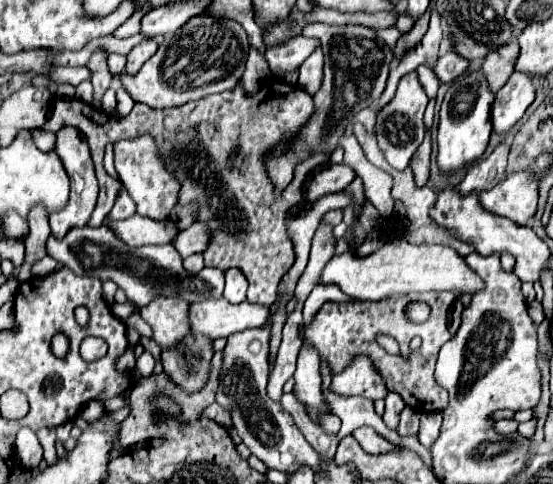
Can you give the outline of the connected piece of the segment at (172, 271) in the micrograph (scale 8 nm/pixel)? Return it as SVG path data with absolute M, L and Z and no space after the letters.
M106 225L102 227L80 227L72 229L62 241L50 235L46 243L48 255L56 261L62 261L68 269L76 275L92 275L100 281L112 279L120 289L126 291L126 297L134 301L138 307L150 303L156 295L164 297L180 297L186 301L200 301L200 299L218 299L222 297L224 289L224 273L216 267L204 267L200 273L188 275L182 265L182 257L174 249L174 245L144 245L144 247L130 247L122 243L112 229Z

